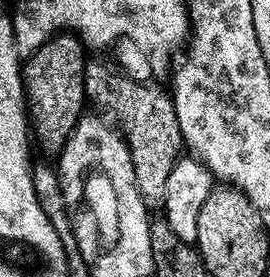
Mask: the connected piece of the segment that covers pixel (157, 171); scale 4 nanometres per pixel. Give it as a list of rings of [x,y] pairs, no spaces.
[[[91,58],[84,69],[84,89],[86,98],[91,104],[95,103],[103,112],[114,111],[113,118],[116,126],[126,138],[128,149],[132,153],[132,169],[136,173],[136,185],[140,189],[140,197],[147,205],[161,204],[164,188],[168,185],[168,173],[172,173],[172,165],[183,154],[184,144],[180,133],[180,121],[176,121],[176,109],[173,98],[166,95],[158,87],[150,83],[137,83],[126,75],[121,75],[114,67],[109,67],[100,60]]]

